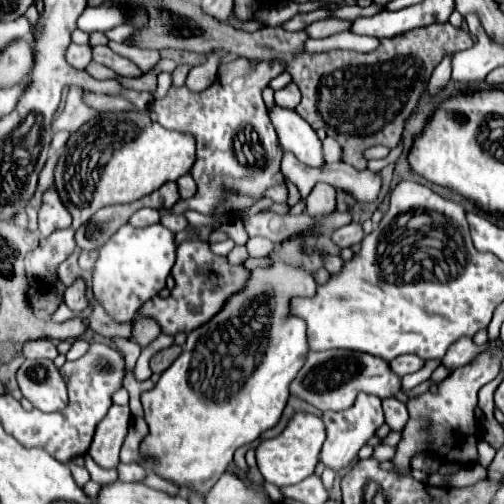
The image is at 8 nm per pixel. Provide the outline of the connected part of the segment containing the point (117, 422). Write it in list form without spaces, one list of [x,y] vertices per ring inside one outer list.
[[[111,405],[109,413],[101,419],[101,423],[95,429],[89,455],[95,461],[119,461],[119,449],[127,435],[129,421],[131,421],[129,407]]]

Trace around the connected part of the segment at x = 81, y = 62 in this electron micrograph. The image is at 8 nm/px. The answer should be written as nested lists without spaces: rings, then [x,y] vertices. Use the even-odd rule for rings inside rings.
[[[71,43],[67,49],[67,63],[77,69],[85,69],[91,63],[91,47]]]

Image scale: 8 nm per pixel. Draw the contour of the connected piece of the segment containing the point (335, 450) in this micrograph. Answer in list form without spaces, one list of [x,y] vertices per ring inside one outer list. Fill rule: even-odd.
[[[359,393],[353,407],[345,409],[345,411],[337,411],[337,413],[327,411],[327,413],[323,413],[323,421],[325,421],[327,441],[323,443],[323,449],[321,449],[321,461],[325,463],[325,467],[333,467],[335,471],[341,471],[357,459],[359,449],[375,435],[375,429],[379,425],[383,425],[381,399],[367,395],[367,393]]]

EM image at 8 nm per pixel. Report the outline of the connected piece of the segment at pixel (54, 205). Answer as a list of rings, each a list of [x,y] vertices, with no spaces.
[[[53,185],[43,193],[43,207],[39,211],[41,235],[47,237],[55,229],[65,229],[69,225],[71,225],[71,213],[67,213],[67,207],[59,201],[59,193]]]

